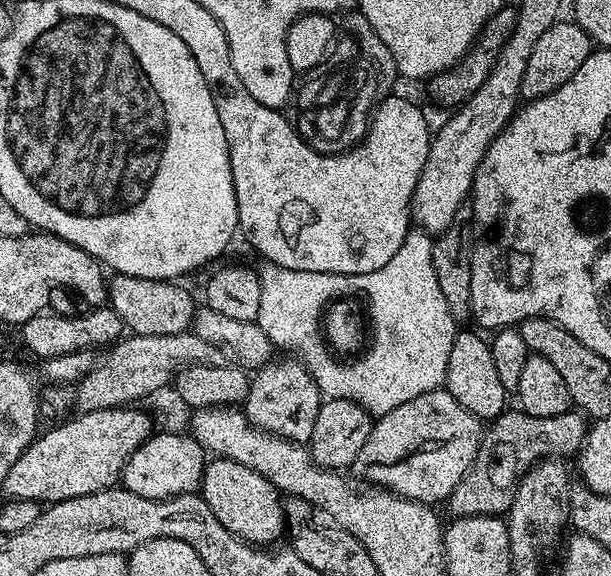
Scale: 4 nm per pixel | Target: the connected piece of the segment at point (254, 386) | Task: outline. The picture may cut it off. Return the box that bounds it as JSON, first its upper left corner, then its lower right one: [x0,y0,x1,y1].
[242,355,322,443]

